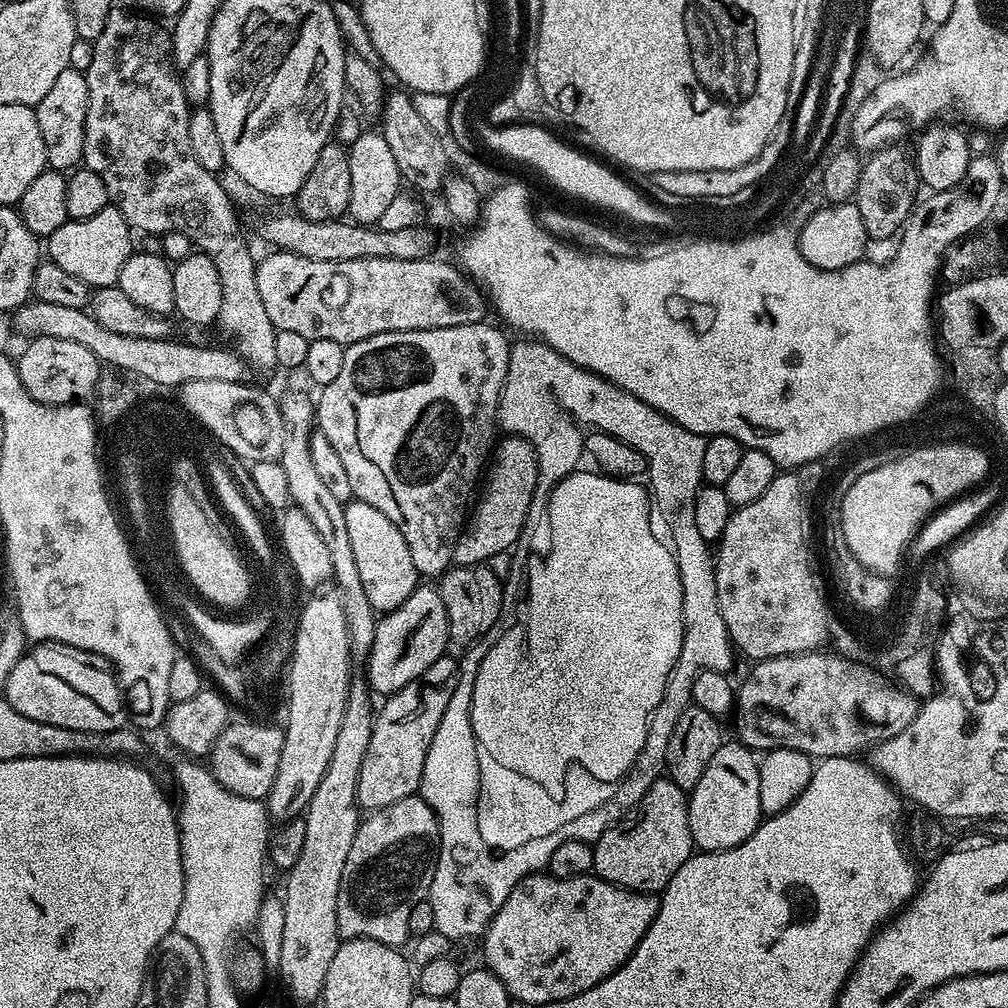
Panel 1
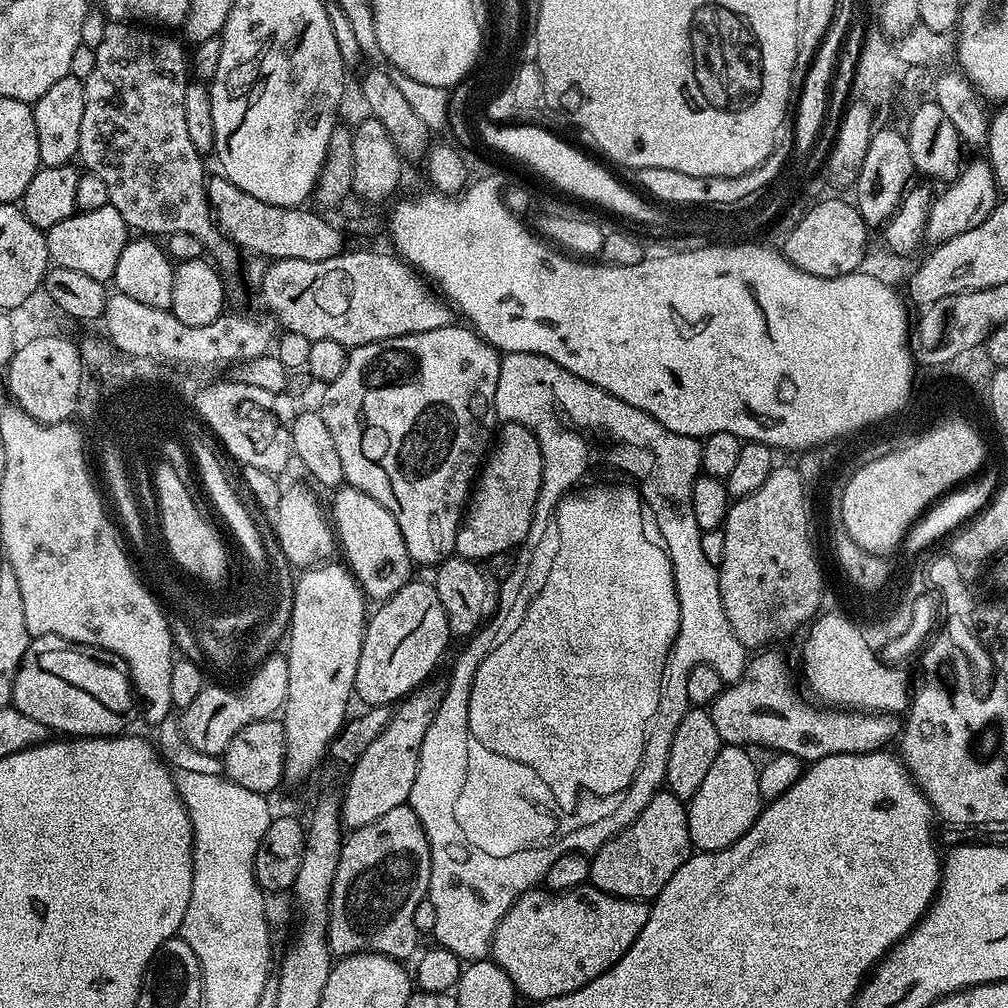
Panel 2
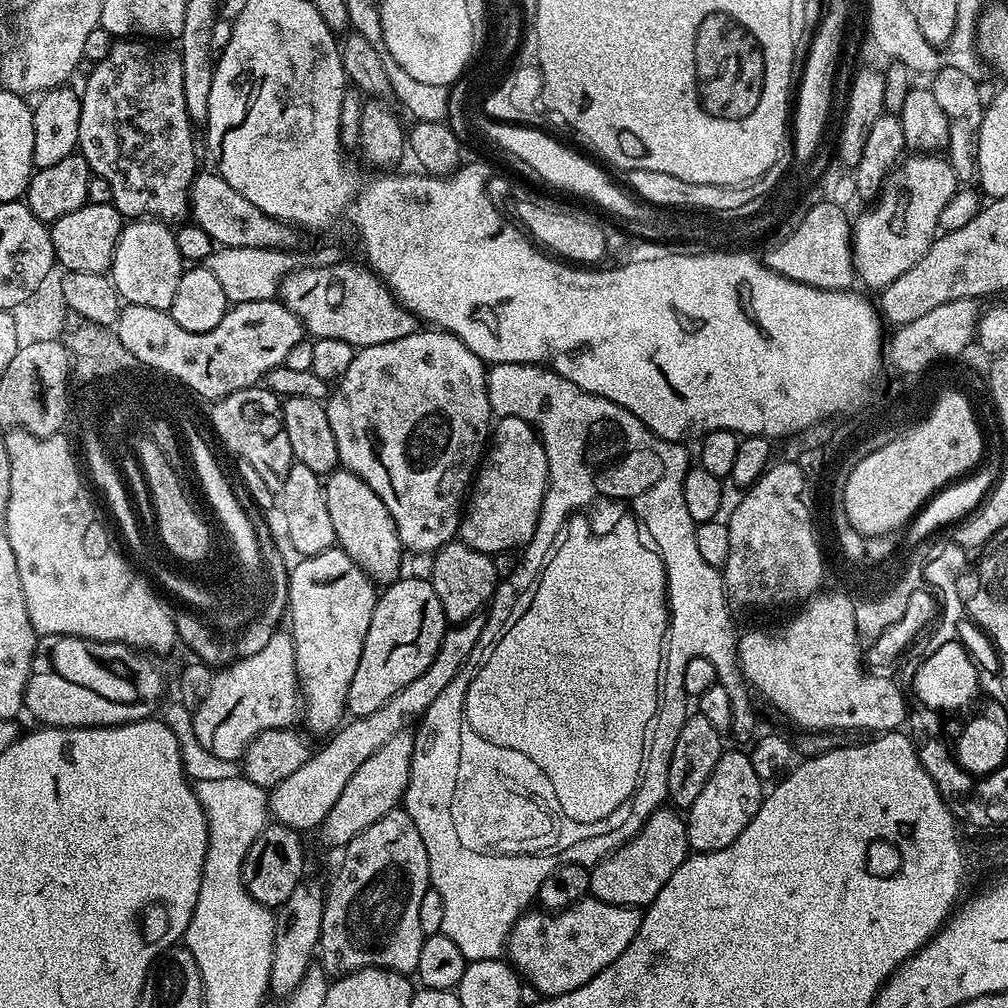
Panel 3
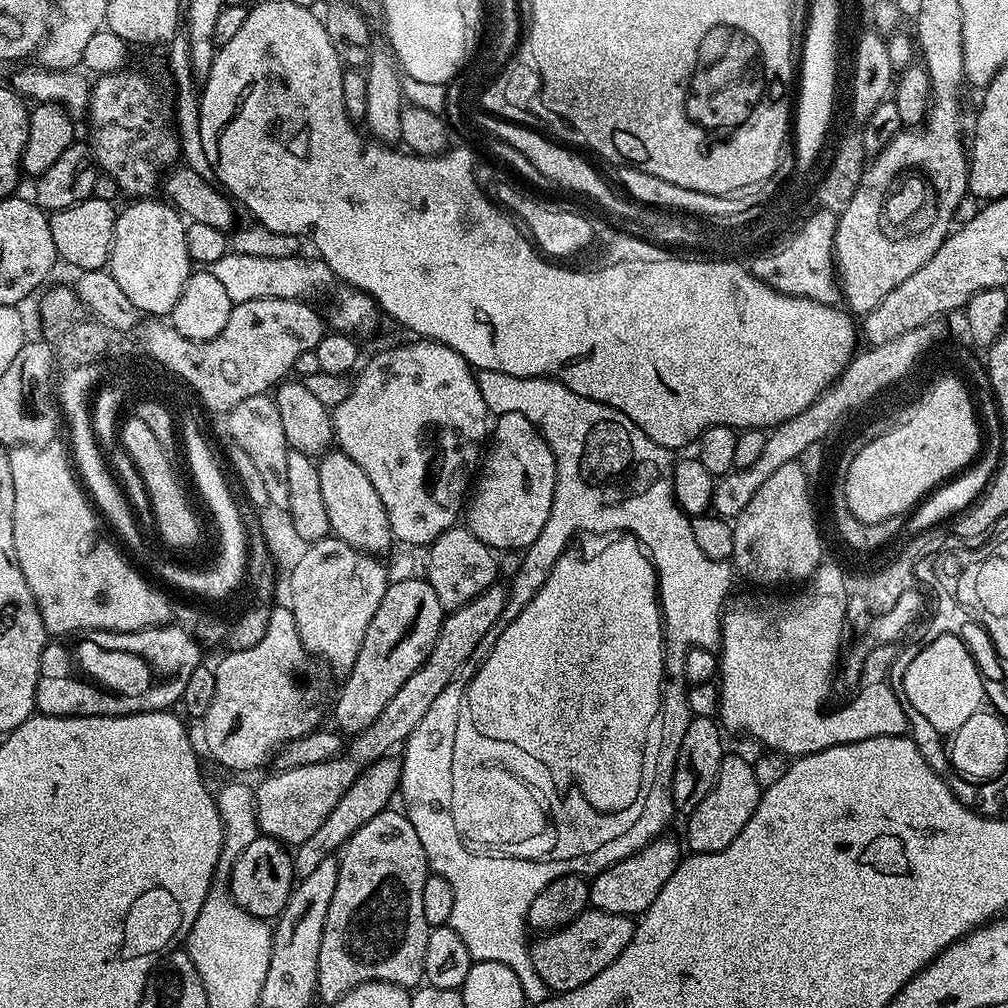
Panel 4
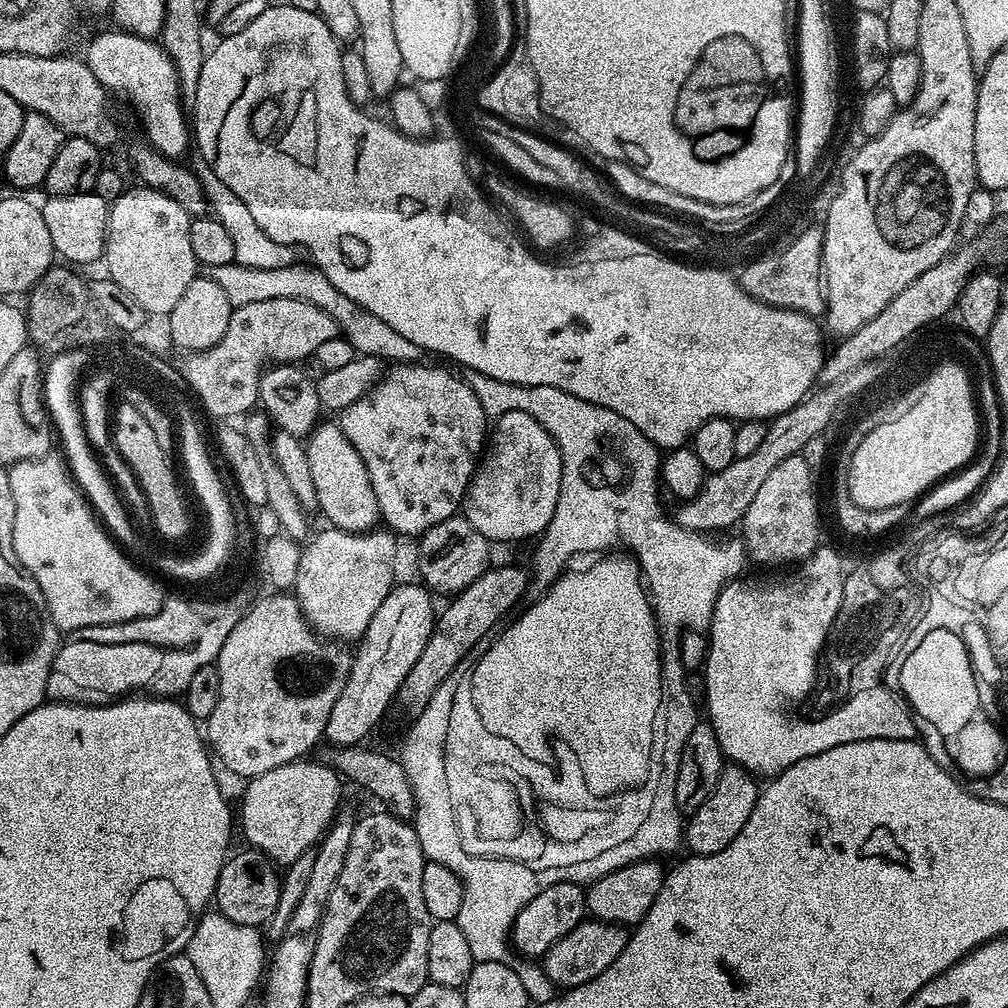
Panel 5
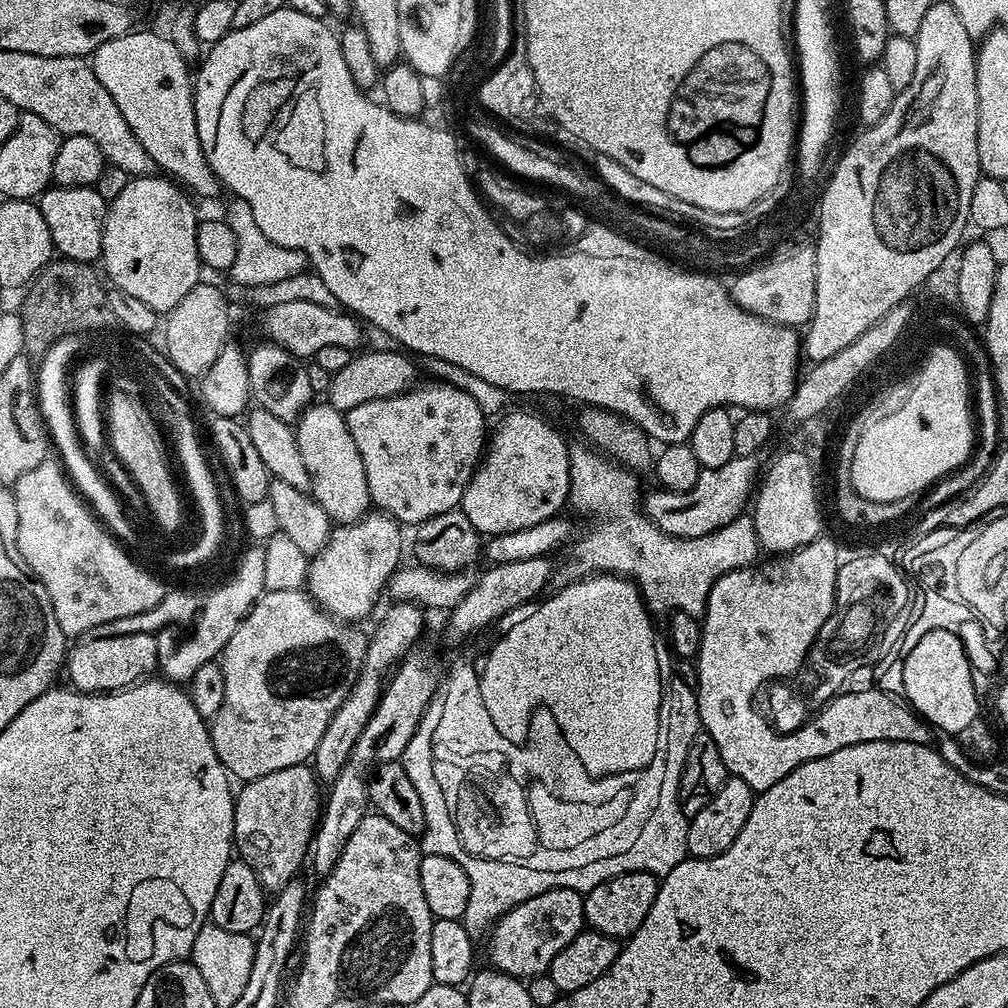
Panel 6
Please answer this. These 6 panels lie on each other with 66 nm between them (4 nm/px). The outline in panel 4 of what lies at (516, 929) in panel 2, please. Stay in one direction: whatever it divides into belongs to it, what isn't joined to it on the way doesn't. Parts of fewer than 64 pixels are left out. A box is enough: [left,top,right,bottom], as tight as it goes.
[530,907,636,993]

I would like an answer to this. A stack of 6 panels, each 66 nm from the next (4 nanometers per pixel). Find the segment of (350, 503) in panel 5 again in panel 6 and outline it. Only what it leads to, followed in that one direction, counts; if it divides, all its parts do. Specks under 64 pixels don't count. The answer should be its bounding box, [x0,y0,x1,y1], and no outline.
[294,402,372,524]

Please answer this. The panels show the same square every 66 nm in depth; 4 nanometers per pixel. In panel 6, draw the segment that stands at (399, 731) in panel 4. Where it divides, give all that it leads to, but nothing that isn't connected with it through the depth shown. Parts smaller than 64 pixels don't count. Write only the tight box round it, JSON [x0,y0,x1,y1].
[232,556,554,894]

